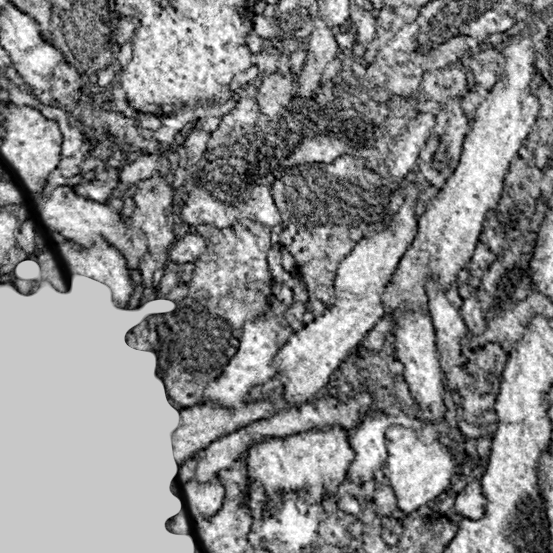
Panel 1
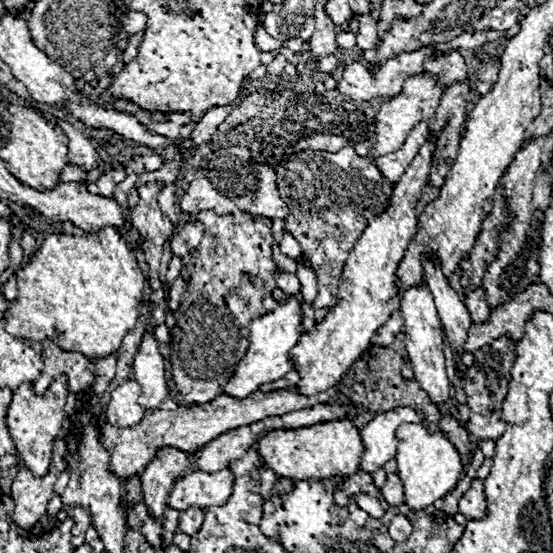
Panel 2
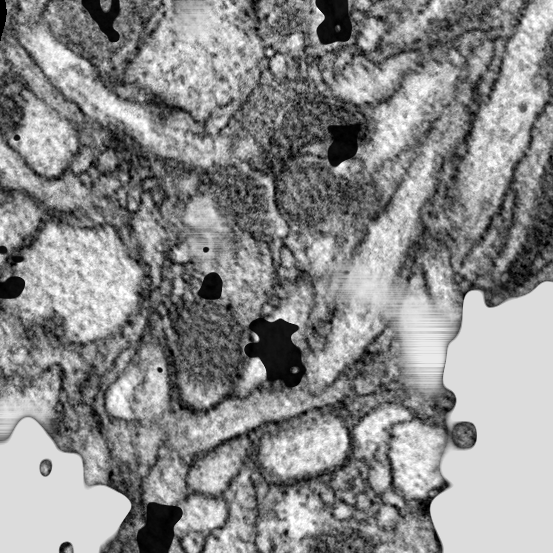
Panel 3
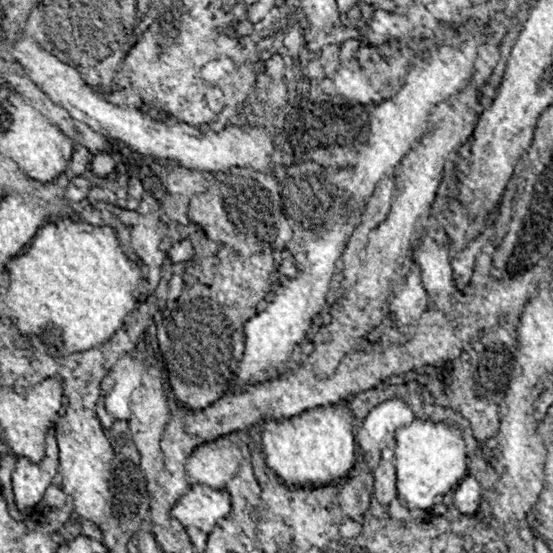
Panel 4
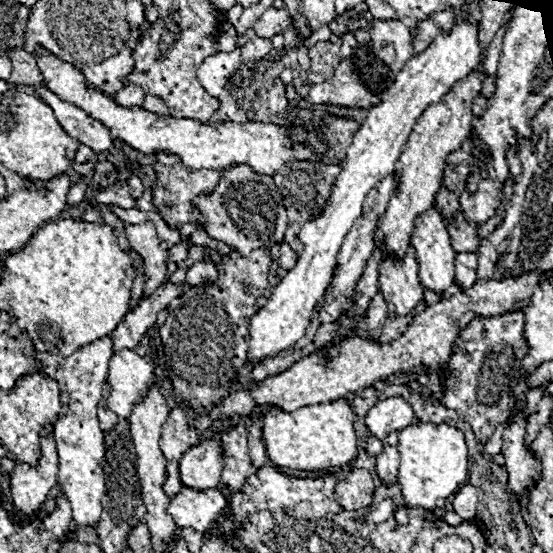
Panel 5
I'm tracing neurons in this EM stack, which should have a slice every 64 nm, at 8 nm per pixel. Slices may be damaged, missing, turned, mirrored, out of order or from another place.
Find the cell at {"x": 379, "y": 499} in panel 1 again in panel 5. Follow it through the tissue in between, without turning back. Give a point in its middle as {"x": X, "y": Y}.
{"x": 388, "y": 464}

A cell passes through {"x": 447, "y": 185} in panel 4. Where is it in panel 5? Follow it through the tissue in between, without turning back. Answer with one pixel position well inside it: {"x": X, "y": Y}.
{"x": 448, "y": 202}

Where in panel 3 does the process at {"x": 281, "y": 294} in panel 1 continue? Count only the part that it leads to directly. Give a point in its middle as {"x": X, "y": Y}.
{"x": 283, "y": 288}

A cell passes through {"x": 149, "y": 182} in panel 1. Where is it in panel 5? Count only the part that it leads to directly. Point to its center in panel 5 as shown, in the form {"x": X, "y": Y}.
{"x": 143, "y": 238}

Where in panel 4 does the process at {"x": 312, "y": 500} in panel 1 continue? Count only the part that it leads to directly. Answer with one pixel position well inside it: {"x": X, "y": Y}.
{"x": 320, "y": 446}

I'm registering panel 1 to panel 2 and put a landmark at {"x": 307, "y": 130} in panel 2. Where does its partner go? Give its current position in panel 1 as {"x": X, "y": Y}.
{"x": 302, "y": 138}

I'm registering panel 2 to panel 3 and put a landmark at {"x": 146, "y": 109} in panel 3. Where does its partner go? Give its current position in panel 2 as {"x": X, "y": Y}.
{"x": 136, "y": 116}

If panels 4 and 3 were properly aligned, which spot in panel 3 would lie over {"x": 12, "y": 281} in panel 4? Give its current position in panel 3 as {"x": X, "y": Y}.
{"x": 14, "y": 271}

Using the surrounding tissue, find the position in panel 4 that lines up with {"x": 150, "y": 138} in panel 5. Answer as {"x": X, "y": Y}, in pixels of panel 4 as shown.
{"x": 149, "y": 140}

